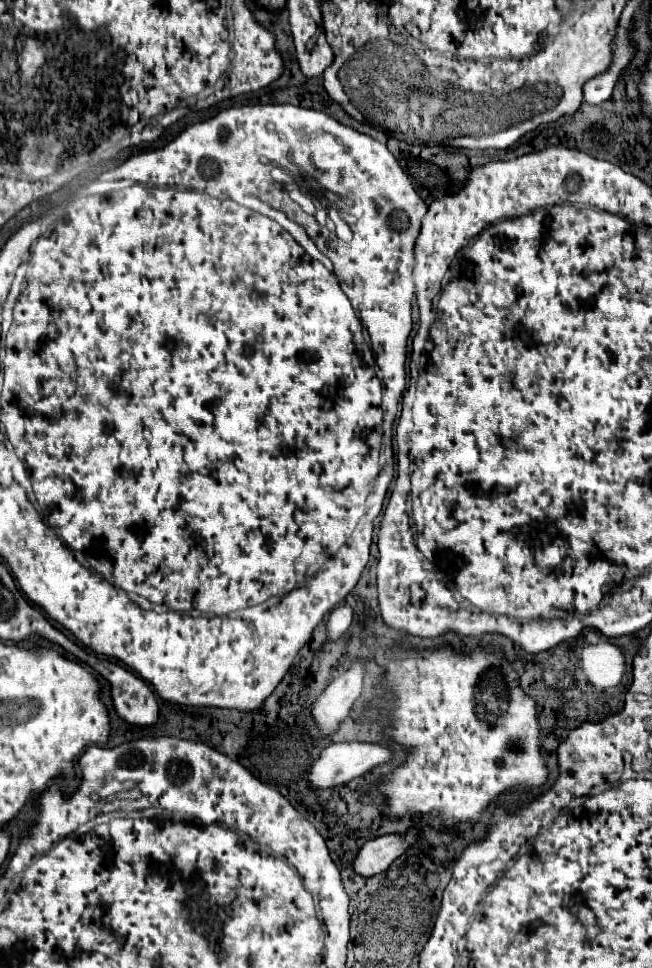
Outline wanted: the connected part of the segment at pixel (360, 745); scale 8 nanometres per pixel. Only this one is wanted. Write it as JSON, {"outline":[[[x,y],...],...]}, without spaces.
{"outline":[[[342,742],[330,744],[314,762],[310,782],[314,788],[332,788],[350,782],[372,768],[394,758],[394,750],[372,742]]]}

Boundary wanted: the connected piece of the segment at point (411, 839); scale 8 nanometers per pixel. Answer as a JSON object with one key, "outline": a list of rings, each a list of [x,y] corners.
{"outline":[[[412,826],[406,834],[388,834],[366,842],[354,860],[354,870],[366,878],[388,870],[388,866],[396,858],[400,858],[410,846],[414,846],[418,834],[418,826]]]}

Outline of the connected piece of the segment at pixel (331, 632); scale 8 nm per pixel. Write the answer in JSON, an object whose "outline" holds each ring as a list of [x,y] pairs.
{"outline":[[[343,605],[334,609],[327,623],[326,642],[338,639],[352,623],[353,615],[353,610],[349,605]]]}

